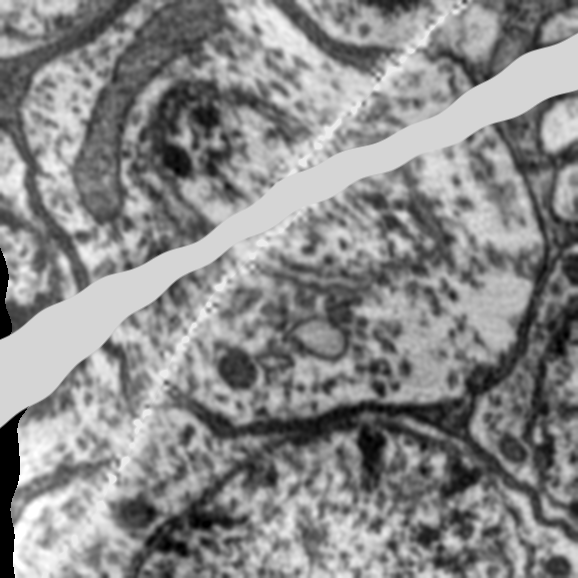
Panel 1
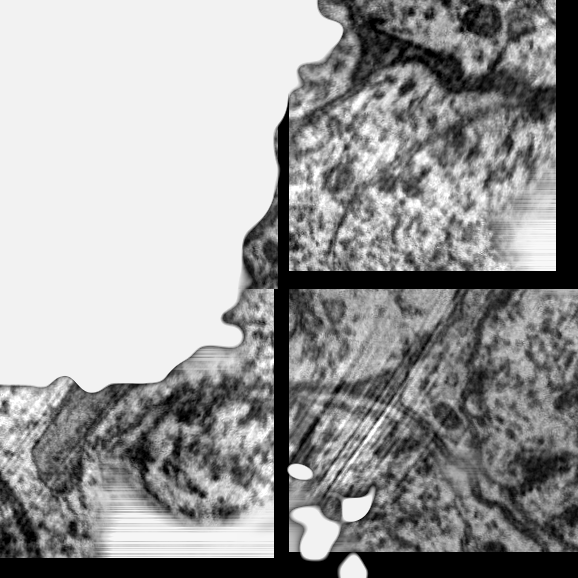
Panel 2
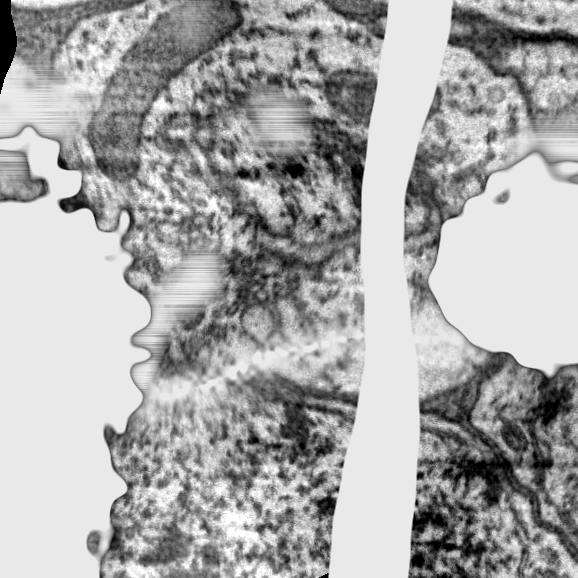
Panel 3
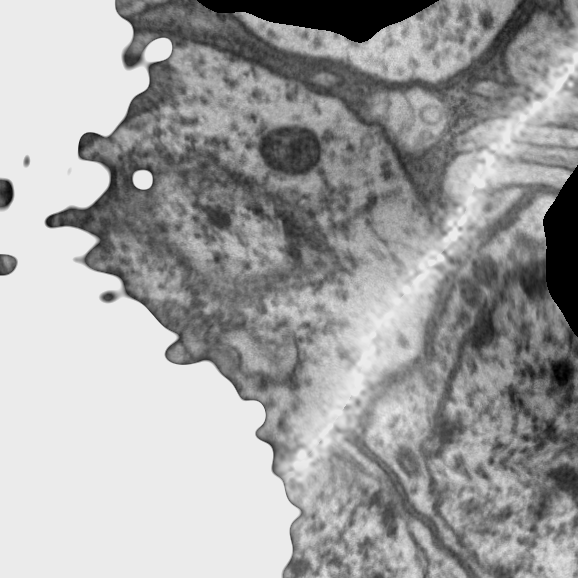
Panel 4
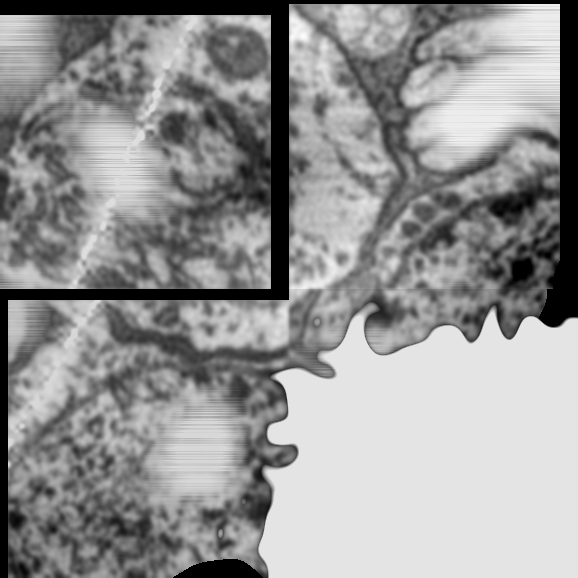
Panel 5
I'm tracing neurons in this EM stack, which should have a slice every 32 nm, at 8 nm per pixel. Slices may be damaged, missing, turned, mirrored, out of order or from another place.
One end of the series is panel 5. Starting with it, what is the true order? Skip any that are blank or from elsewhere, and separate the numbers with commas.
5, 4, 3, 2, 1

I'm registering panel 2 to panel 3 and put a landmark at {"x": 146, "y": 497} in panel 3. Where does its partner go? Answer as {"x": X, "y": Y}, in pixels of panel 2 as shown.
{"x": 409, "y": 240}

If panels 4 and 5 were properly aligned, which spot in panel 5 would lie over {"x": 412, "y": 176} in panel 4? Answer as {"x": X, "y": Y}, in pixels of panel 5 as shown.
{"x": 369, "y": 82}

